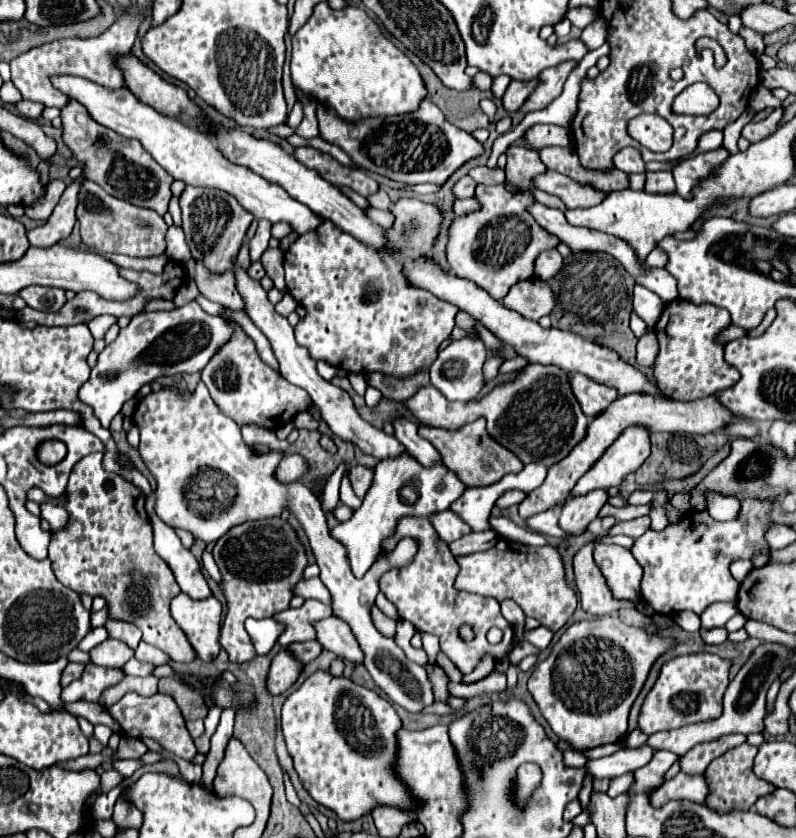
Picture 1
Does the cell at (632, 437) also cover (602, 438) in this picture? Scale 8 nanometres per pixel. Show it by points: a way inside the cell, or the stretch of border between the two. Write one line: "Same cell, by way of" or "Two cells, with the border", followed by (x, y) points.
Two cells, with the border (575, 486), (578, 480), (594, 465), (594, 462), (604, 454), (606, 448), (609, 448), (626, 428), (642, 425), (646, 430), (649, 430), (650, 434)

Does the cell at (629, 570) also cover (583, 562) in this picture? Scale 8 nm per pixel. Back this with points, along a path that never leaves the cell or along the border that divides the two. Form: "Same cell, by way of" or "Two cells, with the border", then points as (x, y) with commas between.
Two cells, with the border (593, 543), (594, 562), (604, 575), (604, 578), (606, 578), (611, 595), (613, 596)

